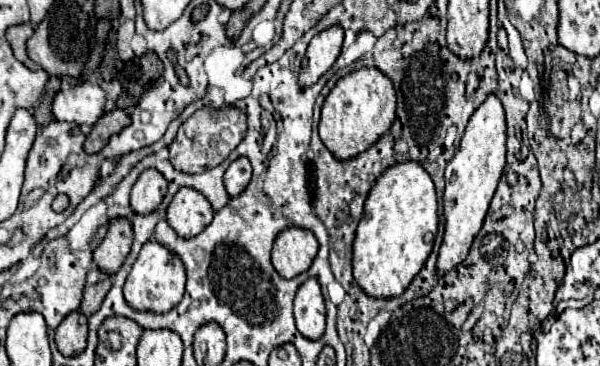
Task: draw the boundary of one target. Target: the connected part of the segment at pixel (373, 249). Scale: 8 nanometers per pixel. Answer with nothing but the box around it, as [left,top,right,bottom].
[353,162,437,298]

